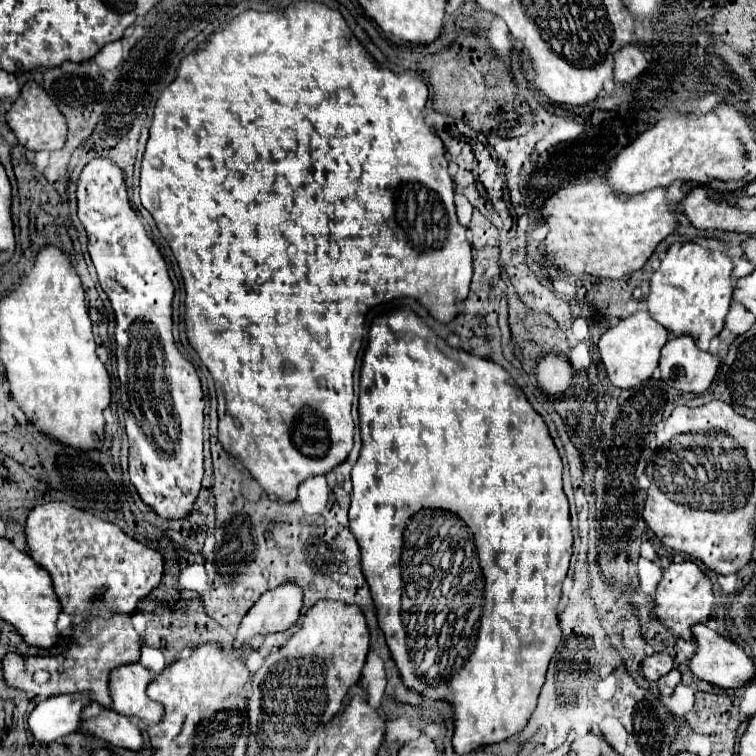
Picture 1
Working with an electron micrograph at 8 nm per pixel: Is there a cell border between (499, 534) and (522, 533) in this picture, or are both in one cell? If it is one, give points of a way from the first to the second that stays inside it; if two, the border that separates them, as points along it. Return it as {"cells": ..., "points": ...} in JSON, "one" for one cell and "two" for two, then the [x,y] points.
{"cells":"one","points":[[505,531]]}

